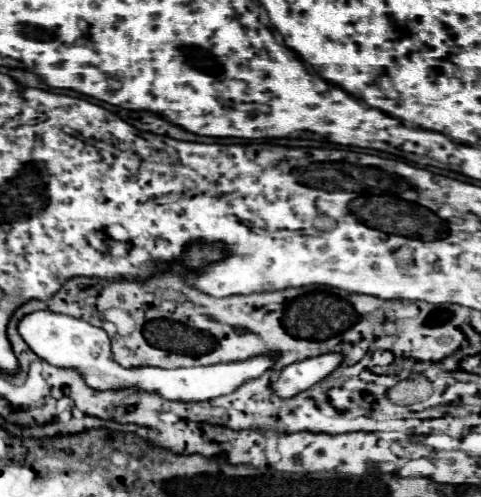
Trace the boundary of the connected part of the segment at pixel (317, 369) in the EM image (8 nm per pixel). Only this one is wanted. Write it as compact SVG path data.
M323 354L317 358L307 358L295 362L281 370L279 378L271 384L275 394L281 398L293 398L297 392L307 390L315 382L323 380L341 364L341 354Z

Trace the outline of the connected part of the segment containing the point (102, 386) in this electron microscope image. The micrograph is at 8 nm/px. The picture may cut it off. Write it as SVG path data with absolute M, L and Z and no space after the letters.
M39 310L33 314L27 314L19 322L19 334L27 342L27 346L45 362L57 368L73 368L81 374L83 382L93 390L123 390L123 388L139 388L149 394L159 394L165 400L177 400L177 402L207 402L225 394L235 392L235 388L243 386L249 380L255 380L263 376L273 364L277 362L277 356L273 352L253 356L239 362L223 362L223 364L211 364L211 366L193 366L193 368L157 368L157 366L135 366L135 368L123 368L115 362L111 352L111 340L105 334L103 328L95 328L93 324L57 314L51 310Z

